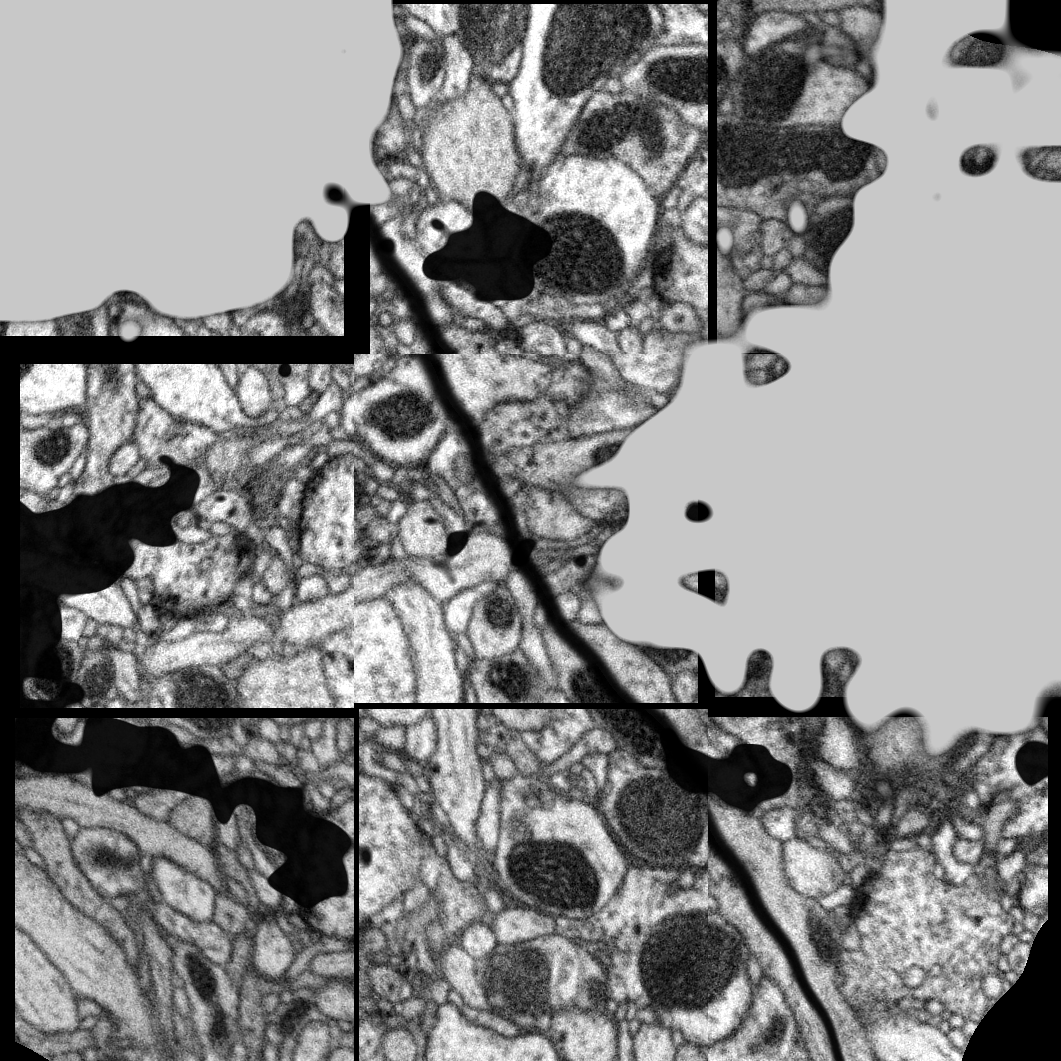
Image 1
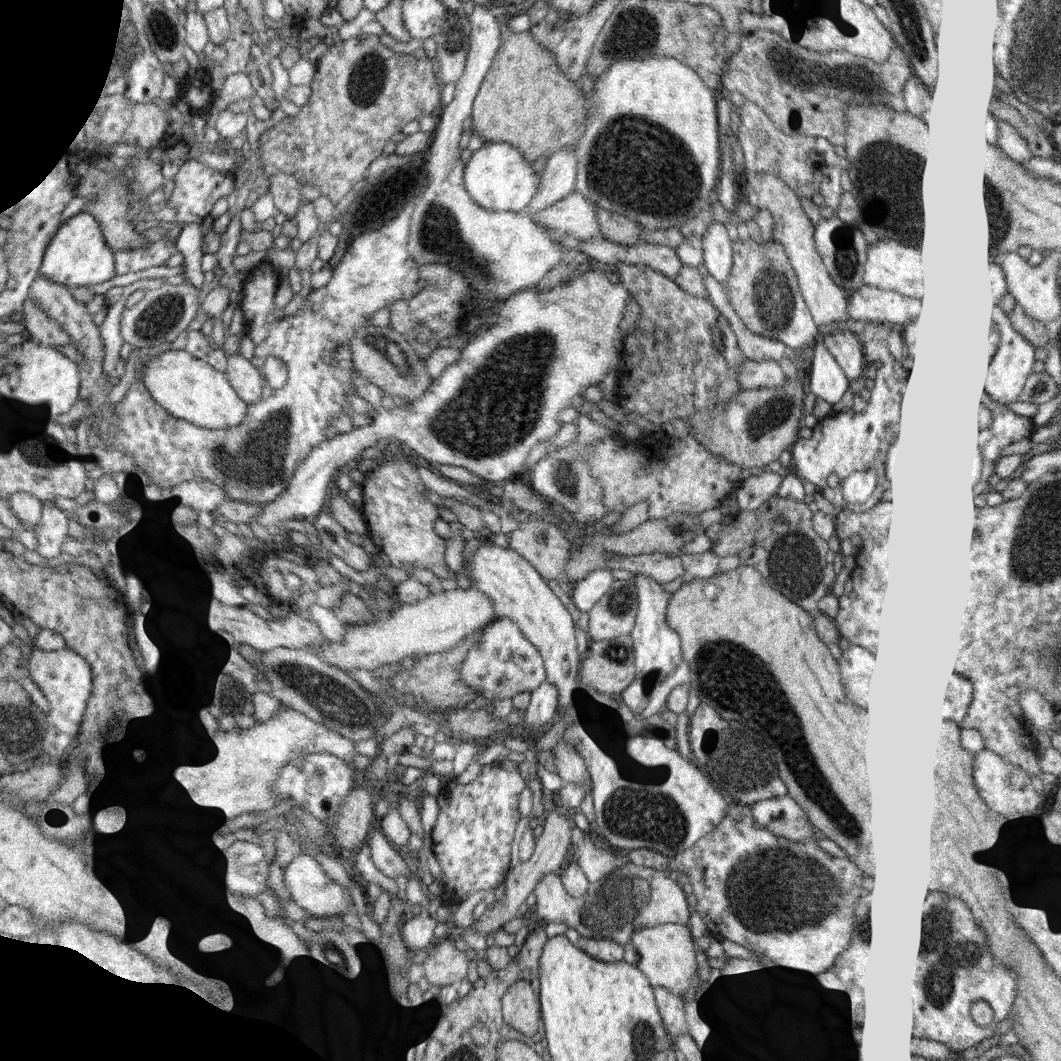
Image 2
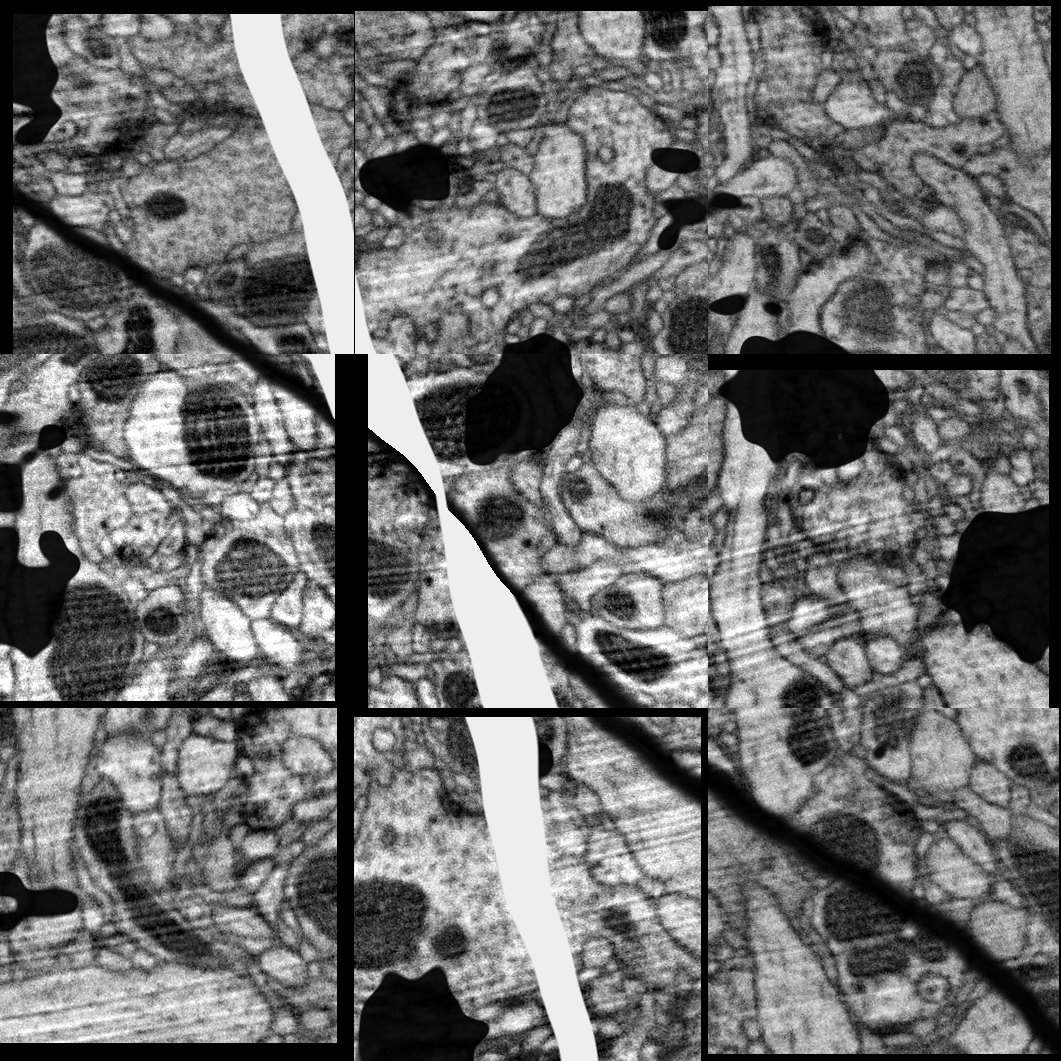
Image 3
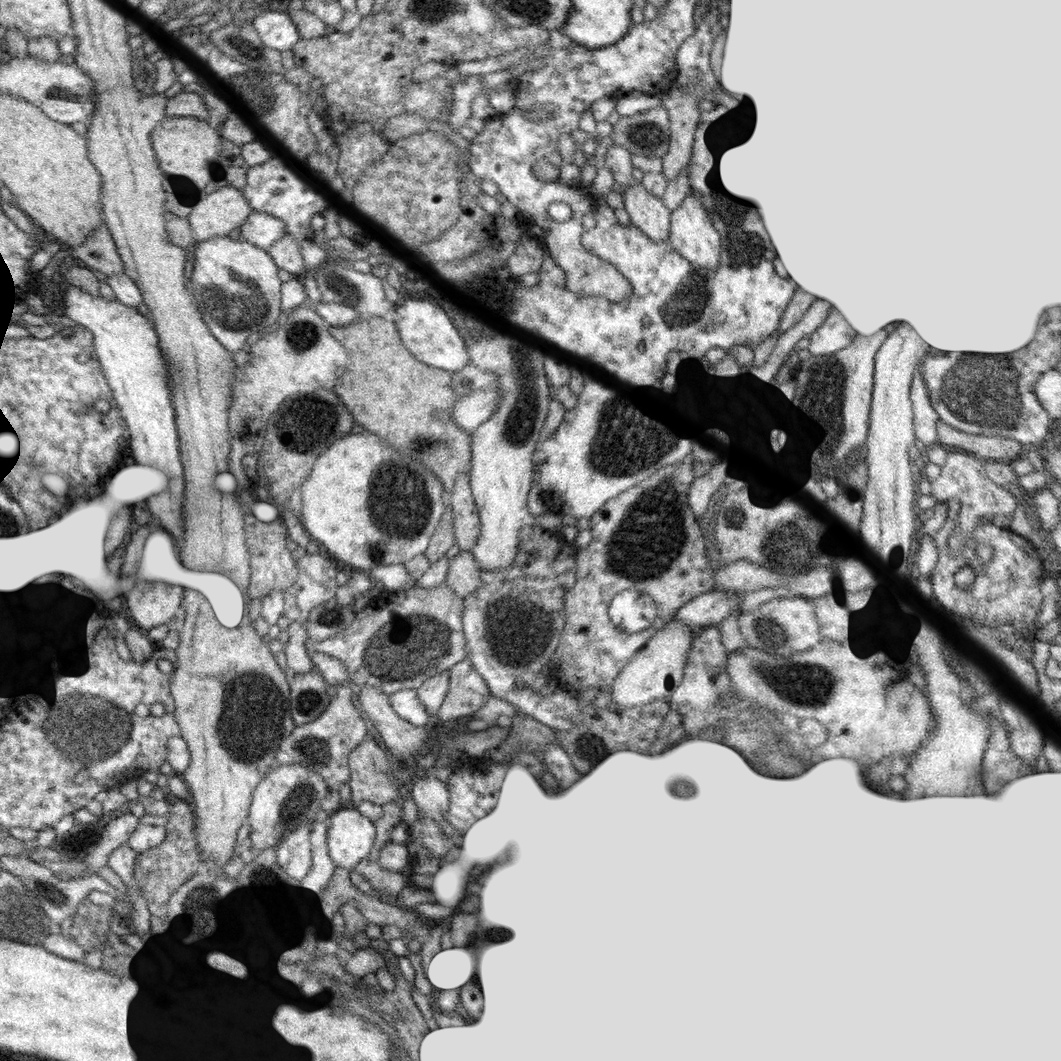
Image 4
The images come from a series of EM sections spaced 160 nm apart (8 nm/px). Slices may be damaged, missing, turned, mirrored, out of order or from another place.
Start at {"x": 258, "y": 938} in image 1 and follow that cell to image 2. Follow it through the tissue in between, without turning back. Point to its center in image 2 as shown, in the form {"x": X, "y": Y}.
{"x": 419, "y": 932}

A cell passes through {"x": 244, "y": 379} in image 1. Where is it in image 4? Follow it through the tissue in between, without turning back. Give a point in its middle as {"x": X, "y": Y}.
{"x": 649, "y": 213}

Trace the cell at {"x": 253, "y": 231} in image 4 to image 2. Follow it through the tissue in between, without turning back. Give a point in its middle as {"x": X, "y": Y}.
{"x": 421, "y": 13}

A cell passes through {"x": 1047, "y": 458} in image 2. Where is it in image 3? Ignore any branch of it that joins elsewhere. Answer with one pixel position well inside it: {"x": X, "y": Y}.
{"x": 268, "y": 899}

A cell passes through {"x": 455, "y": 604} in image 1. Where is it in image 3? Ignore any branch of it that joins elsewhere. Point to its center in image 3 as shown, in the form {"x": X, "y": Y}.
{"x": 580, "y": 585}

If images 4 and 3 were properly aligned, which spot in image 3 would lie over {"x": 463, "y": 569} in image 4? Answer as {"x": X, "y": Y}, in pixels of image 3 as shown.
{"x": 289, "y": 501}

